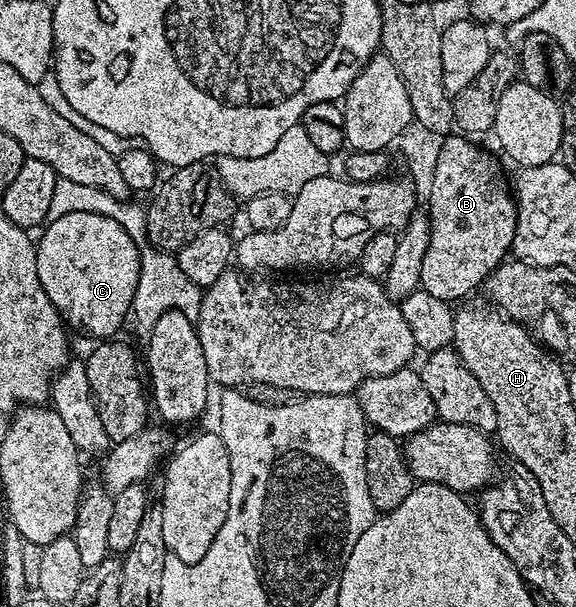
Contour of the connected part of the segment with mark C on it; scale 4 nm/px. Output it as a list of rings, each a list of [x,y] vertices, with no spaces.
[[[70,212],[66,216],[49,222],[43,228],[44,236],[38,239],[36,248],[36,264],[38,265],[38,281],[42,281],[42,289],[46,289],[46,297],[50,297],[50,301],[56,306],[56,312],[60,314],[60,318],[64,320],[69,328],[77,327],[80,331],[85,331],[88,335],[93,335],[93,340],[108,341],[113,338],[112,335],[124,323],[124,318],[129,318],[132,310],[132,302],[134,301],[135,289],[138,287],[139,267],[140,267],[140,250],[136,247],[136,243],[131,239],[130,233],[126,233],[126,229],[102,213],[94,212]]]

